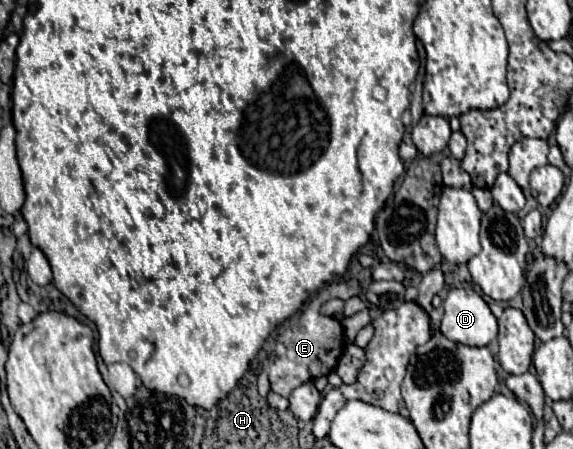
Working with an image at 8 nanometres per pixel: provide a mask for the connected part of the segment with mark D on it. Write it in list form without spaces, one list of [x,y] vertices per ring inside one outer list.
[[[453,289],[443,301],[443,307],[445,307],[445,315],[441,321],[441,333],[447,339],[469,347],[487,347],[497,337],[497,321],[491,309],[473,289]]]

